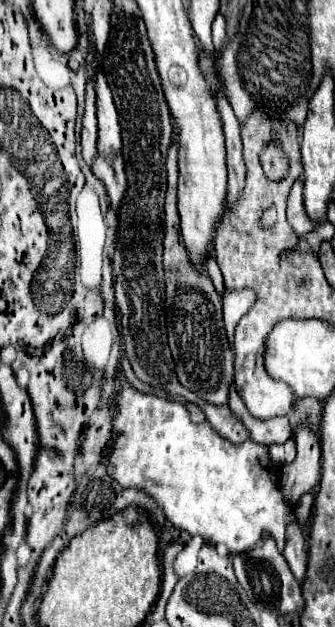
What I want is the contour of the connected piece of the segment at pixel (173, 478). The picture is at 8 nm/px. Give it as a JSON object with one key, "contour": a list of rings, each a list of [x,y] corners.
{"contour":[[[130,383],[118,385],[114,403],[114,437],[108,447],[108,473],[118,481],[122,489],[142,489],[158,503],[174,527],[180,527],[190,535],[200,535],[214,545],[224,543],[230,553],[250,551],[260,541],[260,535],[264,531],[276,539],[278,549],[284,547],[284,527],[288,521],[294,521],[294,513],[292,507],[282,499],[278,475],[264,445],[258,445],[252,439],[234,445],[228,439],[220,437],[208,425],[208,421],[194,425],[188,411],[180,403],[142,393]]]}

